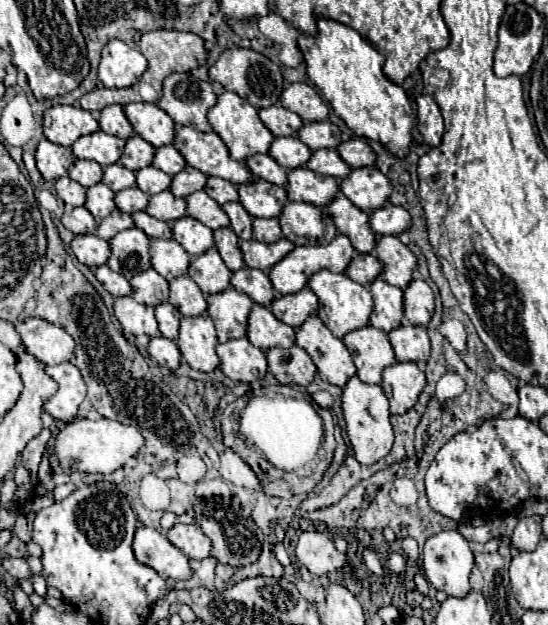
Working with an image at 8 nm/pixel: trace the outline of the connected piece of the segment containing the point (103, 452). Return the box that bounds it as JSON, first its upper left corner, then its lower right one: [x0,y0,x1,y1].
[54,417,144,473]

